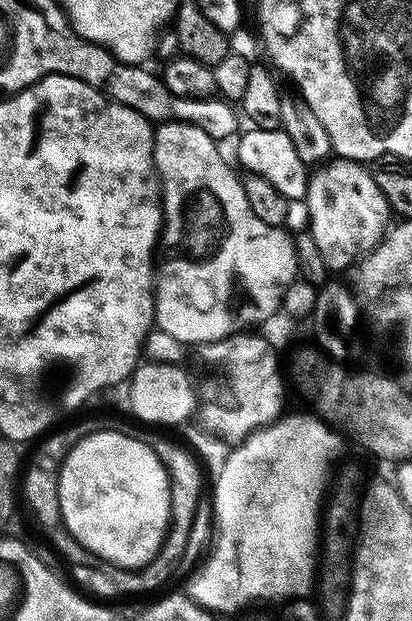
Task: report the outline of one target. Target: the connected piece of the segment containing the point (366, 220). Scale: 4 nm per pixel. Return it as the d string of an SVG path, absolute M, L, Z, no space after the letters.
M338 157L333 161L333 175L323 169L310 176L305 207L311 225L309 232L324 255L324 263L331 271L337 271L372 252L388 230L391 210L372 172L364 164Z

